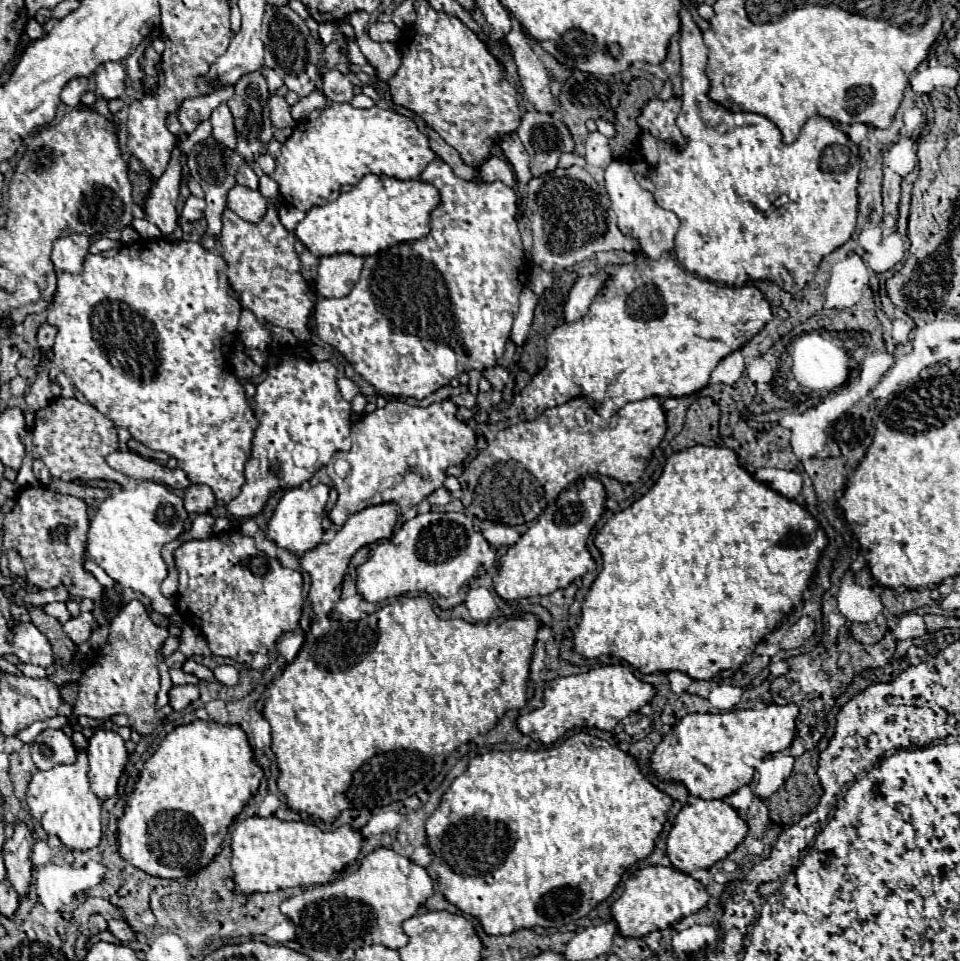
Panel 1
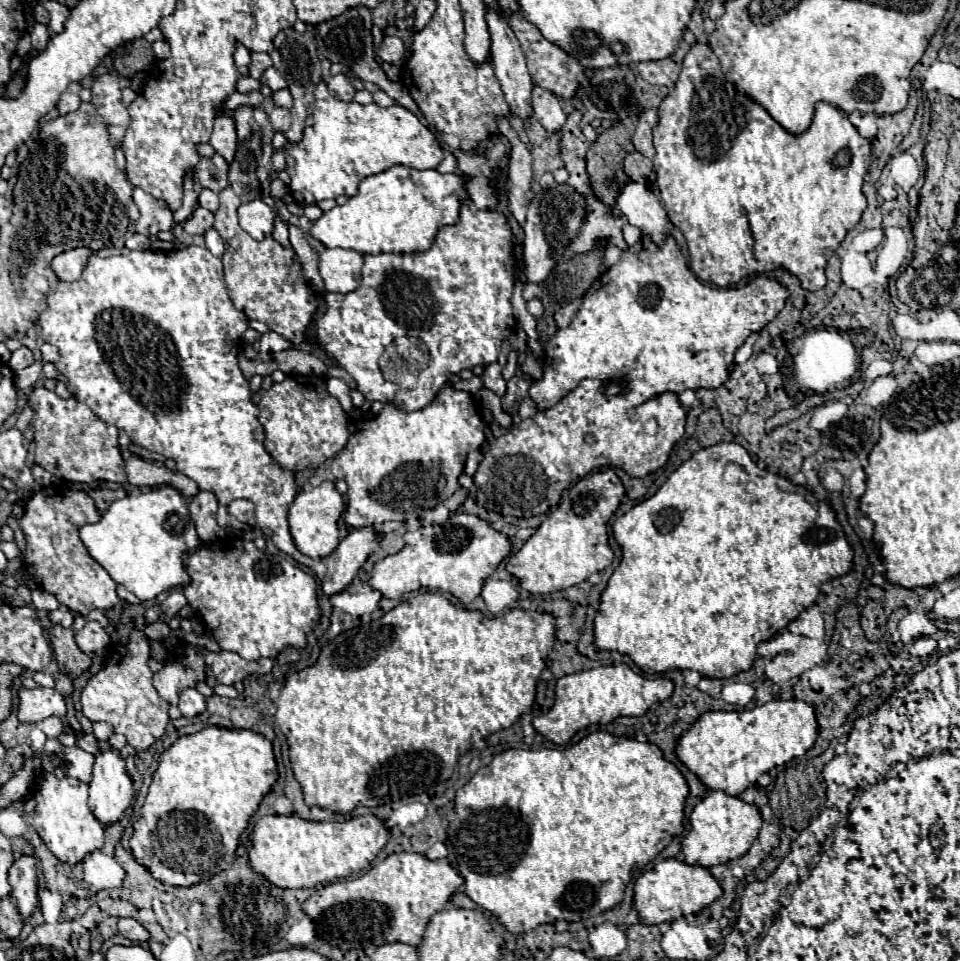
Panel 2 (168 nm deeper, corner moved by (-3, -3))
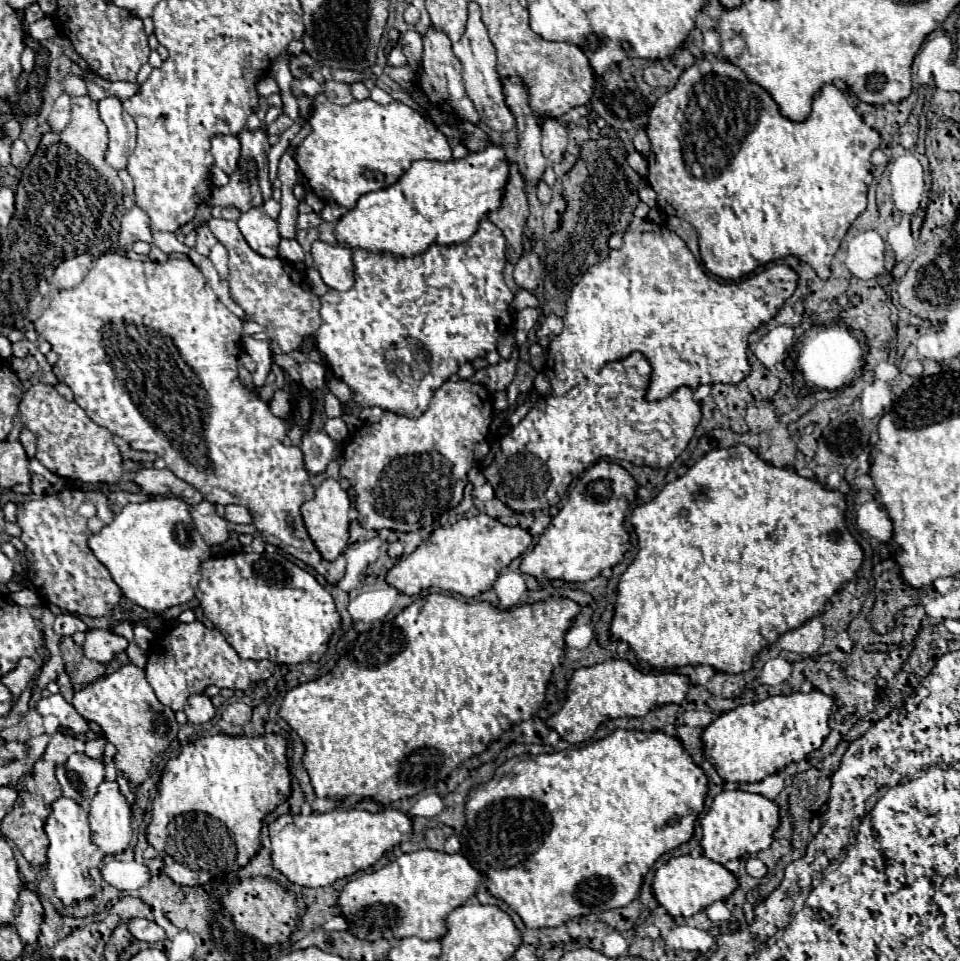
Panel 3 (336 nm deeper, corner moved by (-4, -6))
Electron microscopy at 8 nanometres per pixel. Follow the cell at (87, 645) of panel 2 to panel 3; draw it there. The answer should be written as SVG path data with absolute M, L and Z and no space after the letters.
M89 630L87 632L87 640L83 632L77 632L73 636L73 640L81 646L83 642L83 652L87 658L107 664L111 662L119 652L123 652L127 648L127 640L113 634L113 632L105 632L105 630Z

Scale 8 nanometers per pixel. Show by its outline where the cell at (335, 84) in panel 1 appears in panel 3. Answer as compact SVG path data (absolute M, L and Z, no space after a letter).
M335 80L325 82L325 96L333 104L351 104L353 102L351 88L345 82L335 82Z

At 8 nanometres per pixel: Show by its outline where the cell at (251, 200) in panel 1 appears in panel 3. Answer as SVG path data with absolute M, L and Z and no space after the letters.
M251 208L249 212L243 212L241 218L237 220L237 226L243 234L243 238L247 240L247 244L261 256L265 258L277 258L279 252L279 230L277 230L277 222L273 218L269 218L263 208Z

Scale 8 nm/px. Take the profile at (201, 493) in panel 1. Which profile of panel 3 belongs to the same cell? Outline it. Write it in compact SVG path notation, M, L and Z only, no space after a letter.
M203 500L201 504L191 508L191 516L195 522L195 528L199 530L199 534L203 536L203 540L209 546L217 546L223 544L229 538L229 528L227 522L215 512L215 506L209 504L207 500Z

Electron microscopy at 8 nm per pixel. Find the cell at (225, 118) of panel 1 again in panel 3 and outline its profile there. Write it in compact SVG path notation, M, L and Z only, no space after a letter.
M215 136L211 140L211 154L215 158L215 164L225 172L225 174L233 174L239 162L239 154L241 154L241 144L239 138L235 136Z

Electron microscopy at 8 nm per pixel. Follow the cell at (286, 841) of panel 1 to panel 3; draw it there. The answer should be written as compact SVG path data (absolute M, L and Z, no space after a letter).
M335 808L325 814L319 814L319 812L313 812L309 816L287 814L287 816L279 816L269 826L269 836L271 836L271 846L273 846L273 854L271 854L273 864L293 884L299 884L299 886L329 886L339 878L347 878L347 876L353 876L355 872L367 870L373 864L377 864L389 848L393 848L395 844L401 844L405 838L409 840L411 834L413 834L413 820L397 808L389 808L381 812Z

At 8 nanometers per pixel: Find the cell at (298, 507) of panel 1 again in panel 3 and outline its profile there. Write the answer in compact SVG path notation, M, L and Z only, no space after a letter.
M327 478L315 490L315 498L301 506L301 514L305 520L307 532L325 560L335 560L343 552L343 548L347 546L347 540L349 540L349 506L351 506L351 500L349 500L347 490L343 490L339 486L339 482L333 478Z

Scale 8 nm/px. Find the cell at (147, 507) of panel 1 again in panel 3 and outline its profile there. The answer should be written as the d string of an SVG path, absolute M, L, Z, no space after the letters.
M175 496L151 498L141 504L127 504L111 524L89 538L89 548L109 570L113 582L123 590L123 594L131 602L153 612L163 612L171 606L187 604L195 596L195 588L199 584L199 564L211 556L211 548L201 540L201 534L191 520L189 506Z

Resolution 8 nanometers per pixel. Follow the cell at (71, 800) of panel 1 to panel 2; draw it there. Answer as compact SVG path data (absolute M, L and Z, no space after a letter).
M44 773L34 793L26 799L28 823L36 829L48 849L64 863L80 863L90 851L104 847L104 827L88 807L88 785L74 777Z

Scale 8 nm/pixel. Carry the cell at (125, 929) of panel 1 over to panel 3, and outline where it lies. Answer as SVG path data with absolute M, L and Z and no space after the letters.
M143 918L129 920L129 932L137 940L143 940L143 942L159 942L159 940L167 938L167 932L159 924L155 924L151 920L143 920Z

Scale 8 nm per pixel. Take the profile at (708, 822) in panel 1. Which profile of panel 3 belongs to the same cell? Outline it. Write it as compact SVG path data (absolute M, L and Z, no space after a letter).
M723 790L721 796L715 796L711 810L701 820L701 826L701 846L705 850L705 856L719 864L727 864L729 860L751 856L771 846L773 832L779 826L779 806L761 794Z

